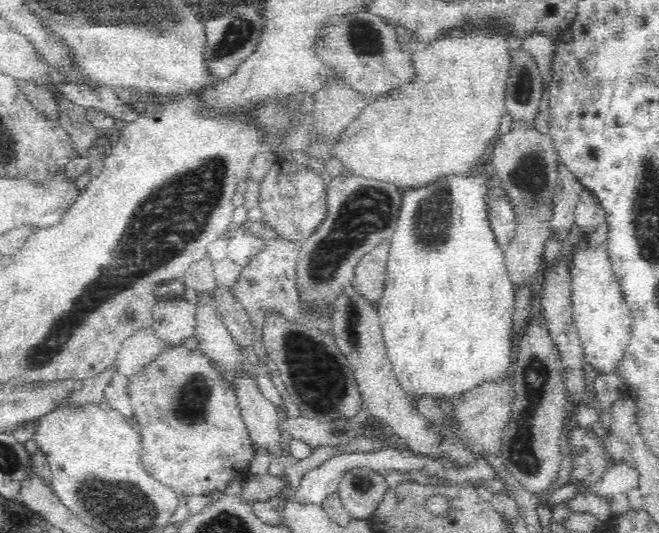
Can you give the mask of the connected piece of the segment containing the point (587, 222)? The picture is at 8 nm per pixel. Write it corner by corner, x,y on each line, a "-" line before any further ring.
583,187
580,191
575,206
575,214
576,225
586,234
596,232
598,226
607,221
607,214
602,203
600,203
600,199
586,187

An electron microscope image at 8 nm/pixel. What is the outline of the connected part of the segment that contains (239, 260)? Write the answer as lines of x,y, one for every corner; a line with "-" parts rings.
246,224
232,228
230,234
232,236
232,240
228,242
230,258
241,267
246,266
267,248
266,240
254,236

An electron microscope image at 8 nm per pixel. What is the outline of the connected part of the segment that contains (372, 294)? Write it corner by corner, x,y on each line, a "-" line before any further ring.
382,240
382,244
362,258
353,276
353,286
361,296
374,304
379,302
385,292
389,249
390,240

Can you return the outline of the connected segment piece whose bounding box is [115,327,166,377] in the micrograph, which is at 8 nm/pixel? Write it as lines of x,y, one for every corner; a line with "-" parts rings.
153,327
141,329
122,343
117,353
115,370
129,377
152,362
164,347
166,344
156,338

